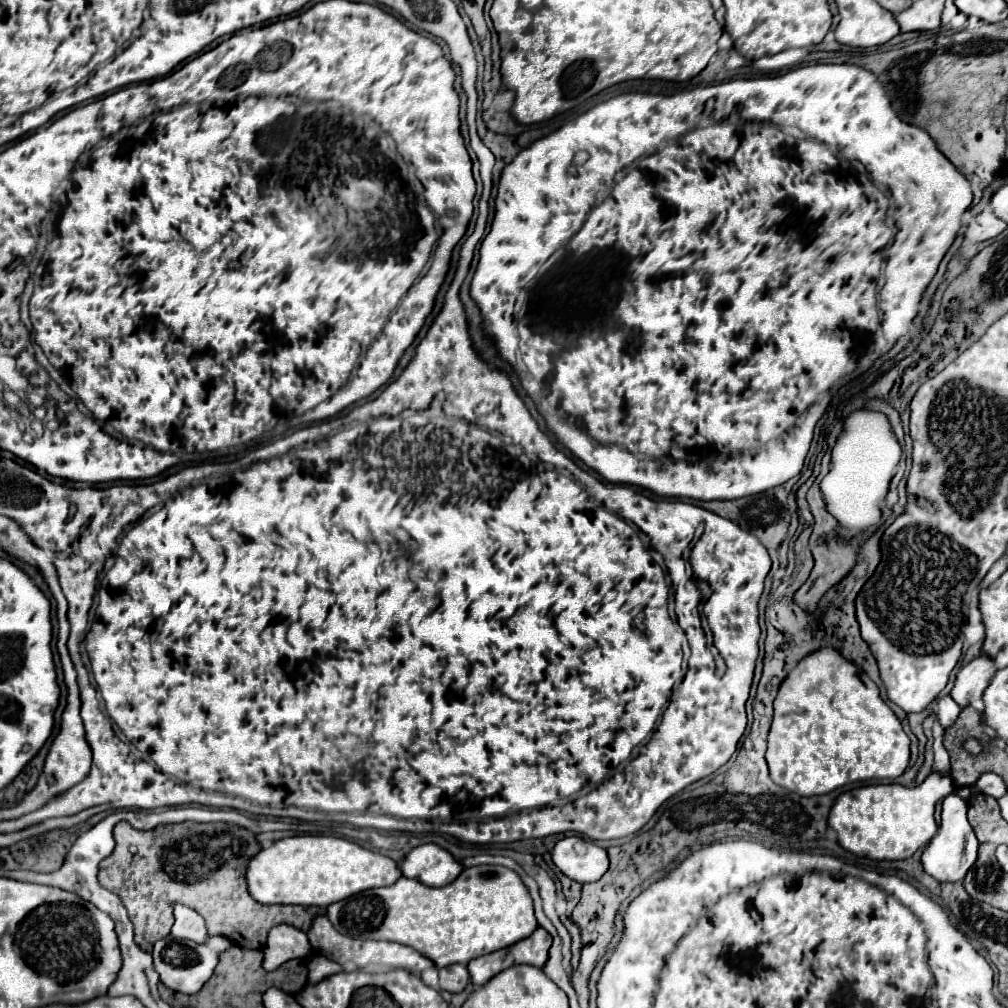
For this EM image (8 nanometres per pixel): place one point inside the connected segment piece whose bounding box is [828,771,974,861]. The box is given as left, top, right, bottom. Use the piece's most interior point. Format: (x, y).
(891, 821)

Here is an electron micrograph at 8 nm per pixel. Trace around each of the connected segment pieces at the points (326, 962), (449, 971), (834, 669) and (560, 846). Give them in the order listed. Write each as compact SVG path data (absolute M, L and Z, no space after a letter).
M310 955L308 959L308 985L318 983L322 977L328 977L332 973L340 973L342 967L336 961L330 959L322 959L322 955Z
M456 963L456 965L448 965L448 967L440 969L440 987L444 991L460 993L468 985L468 981L470 981L470 975L468 975L466 965Z
M824 647L824 649L818 649L814 651L812 655L806 655L790 673L788 677L784 679L784 683L780 685L780 691L778 691L778 697L774 699L774 719L772 719L772 729L770 729L770 735L768 735L768 751L766 751L766 761L768 761L768 767L770 767L770 777L774 783L782 785L784 789L788 791L794 791L798 795L824 795L824 793L830 793L846 783L858 783L858 781L868 781L868 779L896 779L900 777L906 767L908 767L908 761L910 761L910 739L908 735L904 733L898 717L894 715L894 711L880 699L880 691L876 687L876 683L860 669L856 667L852 661L844 659L844 655L840 655L836 649L832 647Z
M564 837L552 849L554 865L572 881L598 881L608 871L608 855L602 847L582 837Z

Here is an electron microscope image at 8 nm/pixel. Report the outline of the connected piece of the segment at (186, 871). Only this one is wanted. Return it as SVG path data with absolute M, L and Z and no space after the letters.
M120 821L114 827L114 841L116 841L114 853L108 859L104 859L98 867L98 881L104 889L110 889L112 893L116 893L120 897L120 901L126 907L128 917L134 925L134 941L146 953L152 951L154 941L158 941L170 933L170 927L174 923L172 907L176 903L196 909L206 919L208 935L224 935L234 945L248 947L248 949L264 947L268 929L274 925L288 923L302 931L308 931L312 919L316 915L324 913L324 909L320 909L320 907L262 905L248 895L244 873L246 873L248 861L262 849L260 843L256 841L254 833L250 833L248 829L228 825L228 823L188 823L186 821L186 823L178 823L178 825L162 825L152 831L138 831L138 829L130 827L126 821Z

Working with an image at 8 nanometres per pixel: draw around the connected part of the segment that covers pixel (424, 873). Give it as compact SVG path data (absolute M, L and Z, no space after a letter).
M434 843L414 847L400 863L400 871L404 877L432 887L452 883L462 873L462 869L464 867L446 849Z

